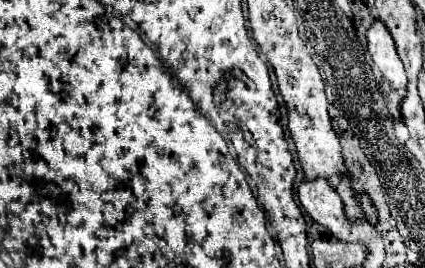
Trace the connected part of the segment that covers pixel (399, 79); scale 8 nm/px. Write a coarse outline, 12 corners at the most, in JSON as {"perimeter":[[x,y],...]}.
{"perimeter":[[385,24],[367,30],[373,62],[387,72],[395,90],[405,90],[407,74]]}

